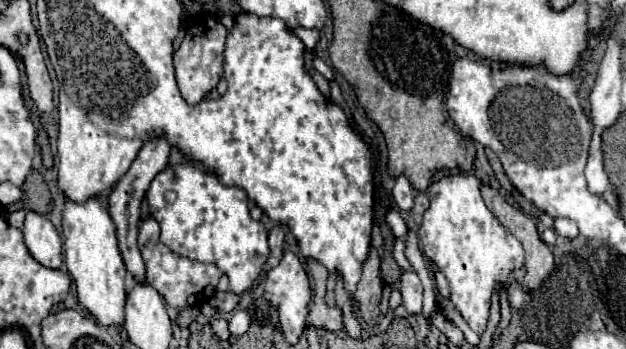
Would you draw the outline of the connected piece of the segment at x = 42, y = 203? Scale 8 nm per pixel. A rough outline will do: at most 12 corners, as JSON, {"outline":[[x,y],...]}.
{"outline":[[38,170],[26,178],[22,208],[48,214],[50,190]]}

